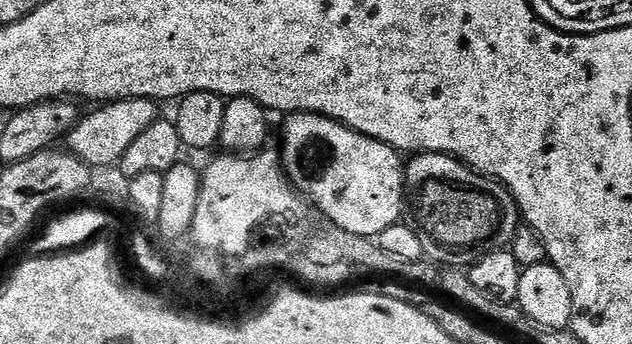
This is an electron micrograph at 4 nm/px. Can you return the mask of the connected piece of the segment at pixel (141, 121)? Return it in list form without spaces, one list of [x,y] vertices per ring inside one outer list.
[[[120,98],[116,102],[101,105],[93,114],[79,119],[68,133],[66,146],[77,158],[93,168],[115,167],[120,157],[161,117],[155,101],[150,98]]]

